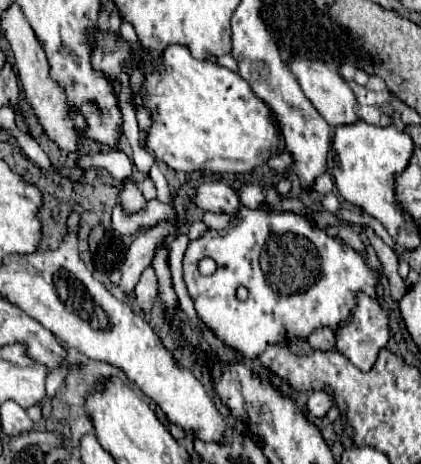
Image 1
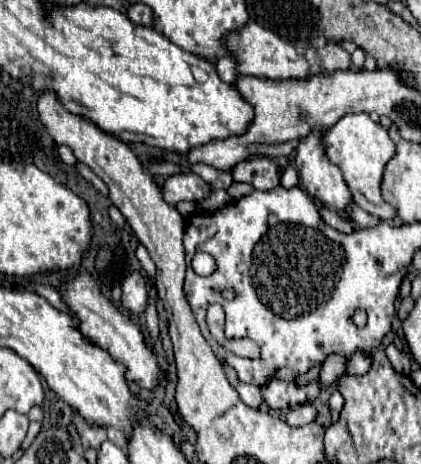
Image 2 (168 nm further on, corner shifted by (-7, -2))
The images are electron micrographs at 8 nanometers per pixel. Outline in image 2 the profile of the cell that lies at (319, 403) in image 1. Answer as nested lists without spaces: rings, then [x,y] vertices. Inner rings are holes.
[[[311,403],[299,405],[297,409],[293,409],[285,415],[285,423],[289,423],[289,425],[307,425],[307,423],[313,423],[315,419],[317,419],[317,409]]]

